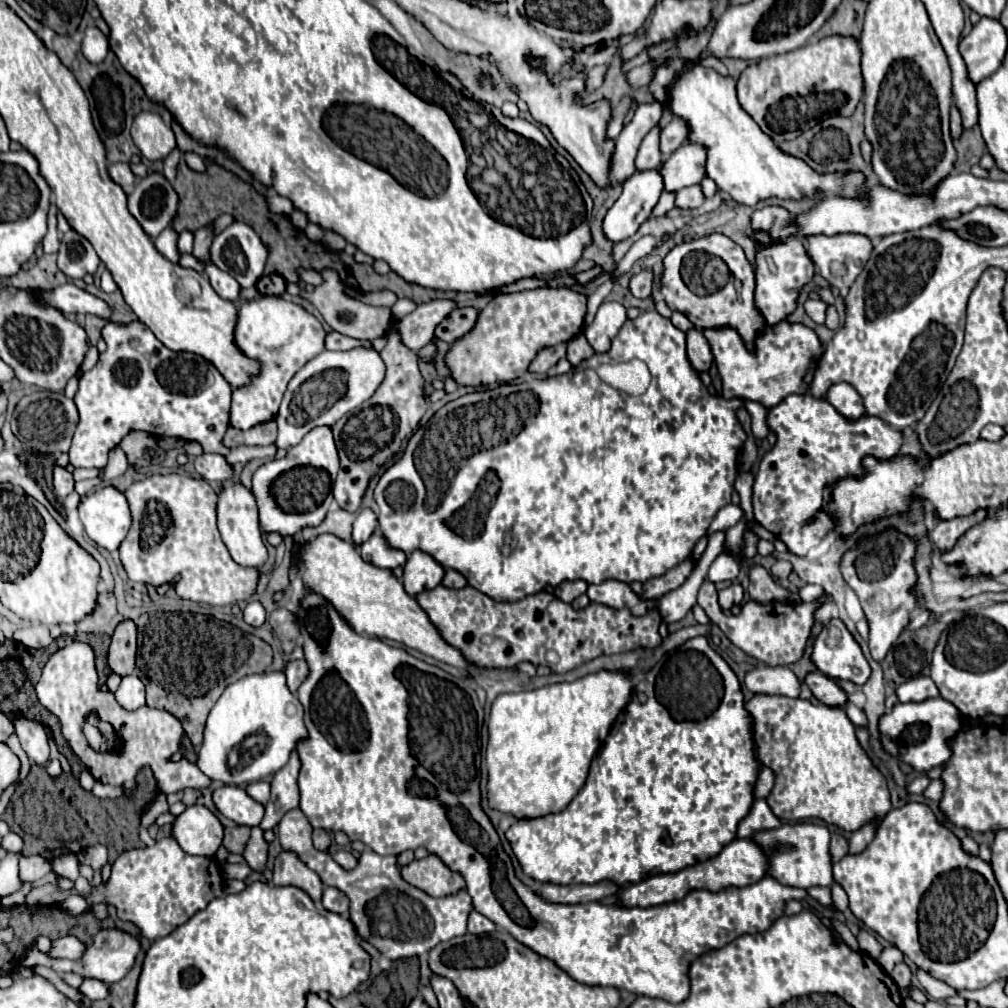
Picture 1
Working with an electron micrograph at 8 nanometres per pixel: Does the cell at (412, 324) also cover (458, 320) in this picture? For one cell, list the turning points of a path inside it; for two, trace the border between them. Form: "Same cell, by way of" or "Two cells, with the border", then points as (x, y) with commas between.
Two cells, with the border (435, 337), (435, 329), (441, 324), (441, 321), (444, 321), (445, 317), (448, 317), (449, 313), (452, 313), (453, 309), (457, 308)

